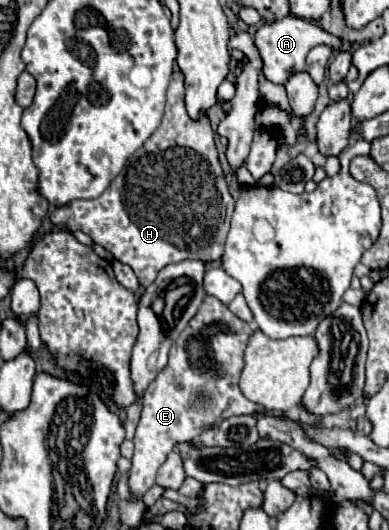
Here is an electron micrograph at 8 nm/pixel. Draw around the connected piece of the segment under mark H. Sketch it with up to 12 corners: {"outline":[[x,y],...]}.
{"outline":[[174,71],[164,119],[96,199],[50,213],[142,287],[224,253],[234,199]]}

